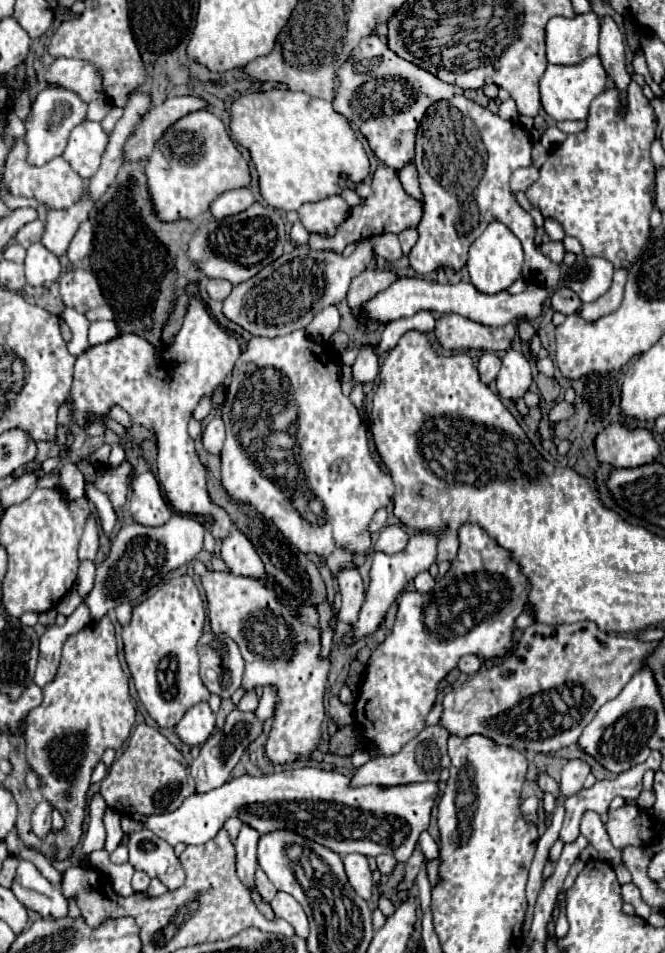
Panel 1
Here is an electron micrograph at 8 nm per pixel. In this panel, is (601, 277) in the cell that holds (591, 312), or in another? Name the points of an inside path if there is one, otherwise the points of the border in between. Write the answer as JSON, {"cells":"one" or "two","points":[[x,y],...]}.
{"cells":"two","points":[[584,303],[590,304],[595,302],[605,292],[609,291],[614,276],[614,269]]}

